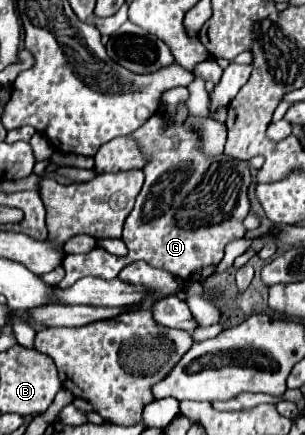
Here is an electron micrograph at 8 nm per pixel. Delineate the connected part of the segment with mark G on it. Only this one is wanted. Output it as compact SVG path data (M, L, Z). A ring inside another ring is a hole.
M175 87L163 95L163 107L155 113L139 131L135 139L147 153L149 163L145 171L145 185L137 195L137 203L125 221L123 241L129 249L127 257L115 257L101 247L87 255L67 255L63 261L65 277L59 287L67 289L83 275L101 279L115 279L117 273L137 259L147 261L153 267L161 267L175 277L187 281L195 269L219 265L223 249L229 241L245 235L243 219L249 215L251 203L247 187L253 183L251 167L247 161L233 159L229 155L207 157L197 131L187 129L185 123L173 123L171 115L179 103L187 103L189 89ZM169 123L167 129L163 125ZM213 175L213 189L211 189ZM229 193L229 195L223 195Z

